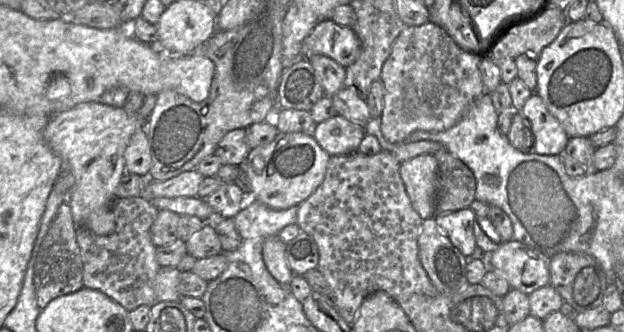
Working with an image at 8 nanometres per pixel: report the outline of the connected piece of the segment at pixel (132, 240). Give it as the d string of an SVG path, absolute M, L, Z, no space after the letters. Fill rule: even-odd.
M147 196L115 198L112 202L115 217L115 231L108 236L99 236L85 227L76 227L76 240L83 261L83 287L100 291L123 306L128 312L141 305L152 307L157 303L154 282L160 265L156 260L156 250L150 236L150 229L159 210L151 205Z

